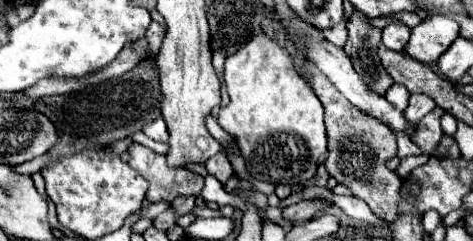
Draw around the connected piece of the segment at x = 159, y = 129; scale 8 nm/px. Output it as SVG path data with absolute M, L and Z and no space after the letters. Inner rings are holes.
M163 119L151 121L151 125L147 125L147 127L143 129L143 133L149 135L151 139L155 139L155 141L163 141L163 143L169 139L169 131L167 131L167 125L165 125Z

